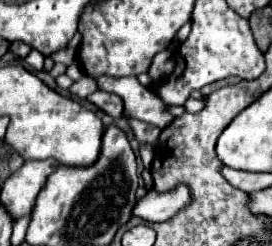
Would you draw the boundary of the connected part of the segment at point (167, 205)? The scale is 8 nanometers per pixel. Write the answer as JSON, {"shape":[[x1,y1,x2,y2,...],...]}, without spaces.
{"shape":[[187,185,173,187,171,193,159,193,159,191,149,191,143,199,137,201,133,215,145,219,145,221,167,221,171,215,177,215,183,207,191,203,191,193]]}

